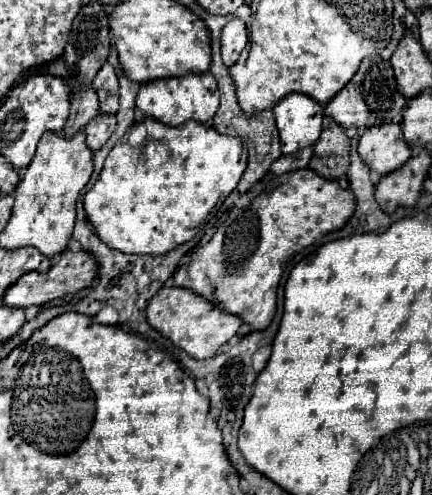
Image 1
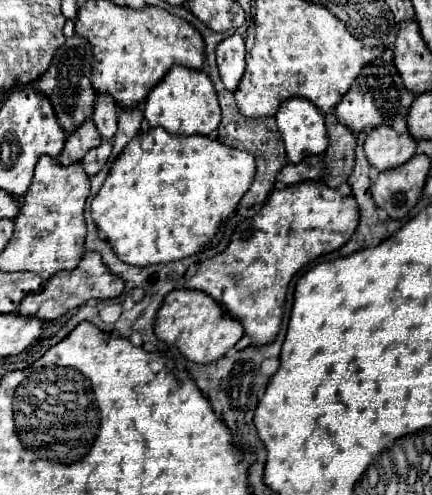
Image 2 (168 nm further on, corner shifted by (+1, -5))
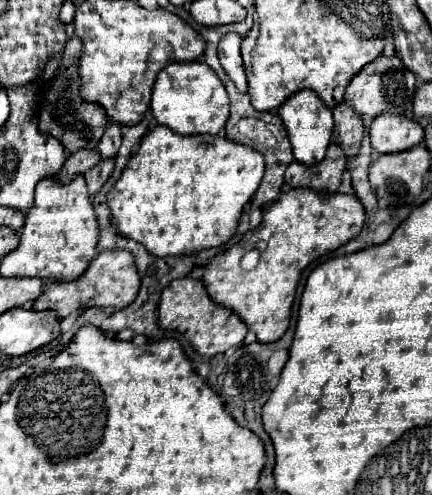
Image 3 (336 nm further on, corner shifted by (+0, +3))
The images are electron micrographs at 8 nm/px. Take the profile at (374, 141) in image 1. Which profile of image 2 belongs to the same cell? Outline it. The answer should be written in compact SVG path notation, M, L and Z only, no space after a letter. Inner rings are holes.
M376 126L364 142L368 162L382 170L398 168L416 154L416 140L410 134L398 134L390 126Z

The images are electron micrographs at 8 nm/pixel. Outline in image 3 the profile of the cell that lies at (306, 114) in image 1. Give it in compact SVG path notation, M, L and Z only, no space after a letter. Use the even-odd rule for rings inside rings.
M307 88L301 92L295 92L293 96L289 96L289 100L285 100L285 104L281 104L279 116L281 116L283 126L287 130L295 160L303 162L303 164L321 162L325 156L325 150L329 146L331 130L333 130L331 110L321 102L321 98L313 90L307 90Z

